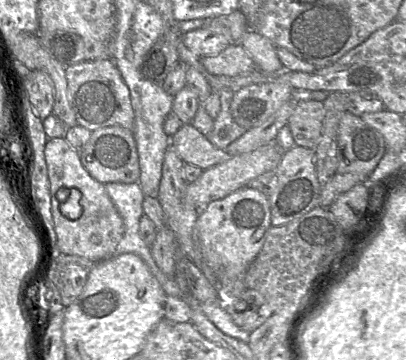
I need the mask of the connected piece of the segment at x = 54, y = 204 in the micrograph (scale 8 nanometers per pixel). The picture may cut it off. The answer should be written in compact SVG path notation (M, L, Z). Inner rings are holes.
M64 137L48 139L44 155L50 188L51 212L59 251L62 254L80 256L92 262L101 262L114 257L114 251L123 238L125 226L106 192L105 185L88 173L81 163L80 153ZM62 187L76 188L80 191L82 214L78 219L71 220L62 213L57 199L57 192Z

